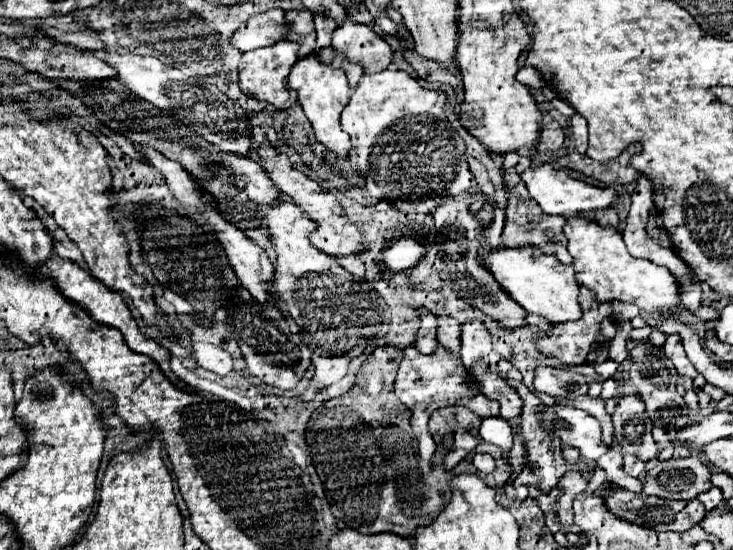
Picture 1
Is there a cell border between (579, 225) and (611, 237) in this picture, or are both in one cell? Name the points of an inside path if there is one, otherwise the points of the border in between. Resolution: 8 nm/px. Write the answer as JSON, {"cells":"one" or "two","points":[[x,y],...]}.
{"cells":"one","points":[[595,234]]}

